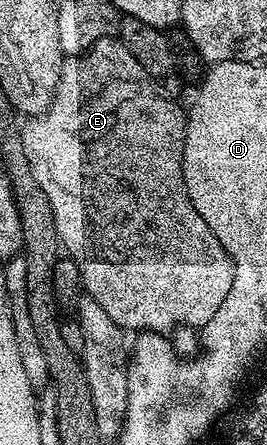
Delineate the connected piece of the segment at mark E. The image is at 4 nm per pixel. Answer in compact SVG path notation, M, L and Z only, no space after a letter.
M114 36L101 38L86 53L67 57L63 61L58 89L54 92L50 107L43 114L27 117L20 126L24 156L28 156L28 164L32 164L32 172L40 183L40 188L44 188L44 196L48 196L48 204L52 204L52 216L56 220L61 249L77 264L78 274L82 277L81 289L92 300L96 300L96 304L100 304L100 308L104 308L104 312L108 312L108 316L112 316L112 320L116 320L116 324L127 332L170 332L180 326L206 326L208 320L216 316L216 308L224 304L234 279L234 261L230 259L224 244L216 240L216 232L208 228L204 216L196 212L184 184L182 157L187 111L181 110L172 99L165 98L154 86L157 86L155 79L150 77L140 59L132 56L132 52L121 40Z

